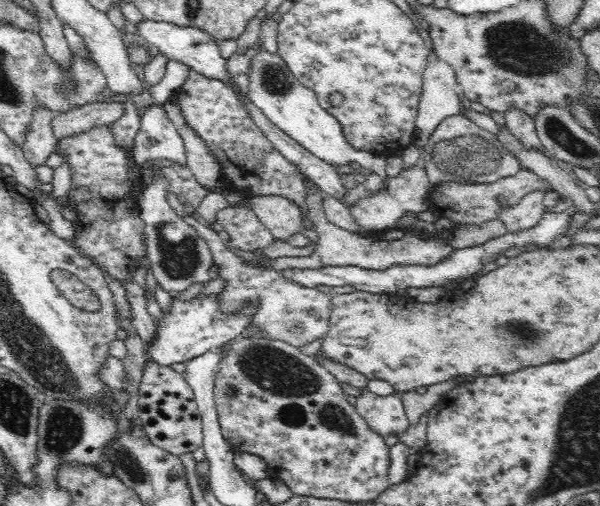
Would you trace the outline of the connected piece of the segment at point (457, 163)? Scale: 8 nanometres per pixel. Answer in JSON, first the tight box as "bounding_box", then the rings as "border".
{"bounding_box":[420,114,522,184],"border":[[[462,114],[446,117],[422,147],[420,166],[427,171],[430,182],[455,182],[465,184],[495,183],[500,178],[515,175],[522,166],[510,152],[502,149],[497,135],[472,123]]]}

